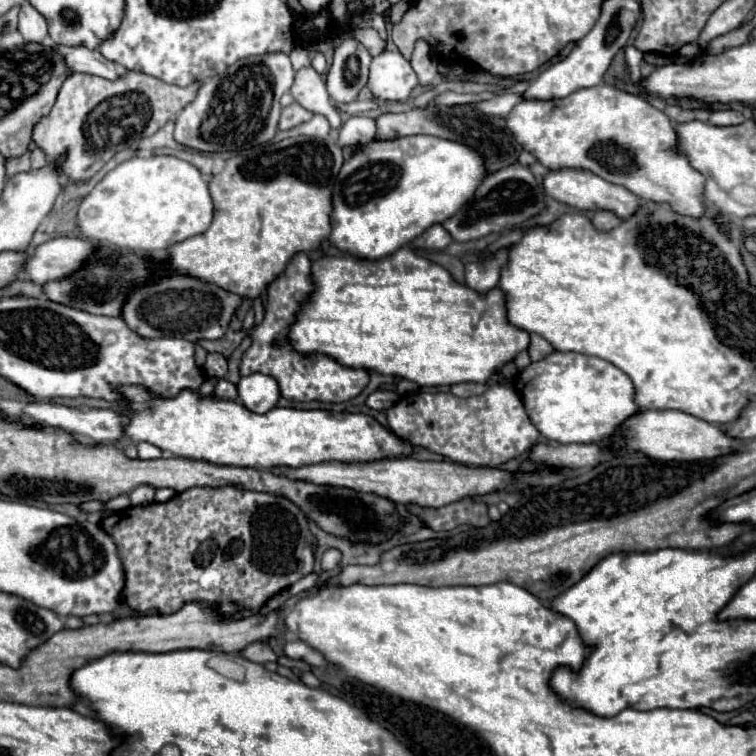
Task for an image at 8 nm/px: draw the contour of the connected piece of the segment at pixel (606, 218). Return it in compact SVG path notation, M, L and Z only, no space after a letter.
M596 211L594 217L592 217L592 225L598 231L612 231L618 223L620 223L620 219L610 211Z

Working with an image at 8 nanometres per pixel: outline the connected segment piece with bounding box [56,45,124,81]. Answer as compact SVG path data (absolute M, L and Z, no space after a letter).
M56 45L56 49L62 53L66 65L70 65L72 71L98 75L98 77L104 77L110 81L124 77L124 69L118 67L116 63L104 59L100 51L90 51L90 49L82 49L82 47L62 47L62 45L60 47Z

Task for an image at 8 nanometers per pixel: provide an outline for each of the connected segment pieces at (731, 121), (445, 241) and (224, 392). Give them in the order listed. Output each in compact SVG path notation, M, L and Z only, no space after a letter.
M720 109L710 113L710 123L712 125L740 125L744 121L744 115L734 109Z
M432 225L420 237L416 237L412 245L418 249L438 249L440 251L440 249L446 249L450 241L452 237L446 233L446 229L442 229L442 225Z
M218 379L216 387L214 387L214 397L216 399L228 399L228 401L236 401L238 399L238 389L234 383L226 381L226 379Z

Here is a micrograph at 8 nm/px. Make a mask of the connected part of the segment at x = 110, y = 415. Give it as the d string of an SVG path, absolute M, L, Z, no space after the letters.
M50 401L28 403L22 413L32 421L66 429L78 437L86 437L96 443L118 441L120 437L124 437L124 427L128 425L128 417L122 417L116 411L76 409Z

